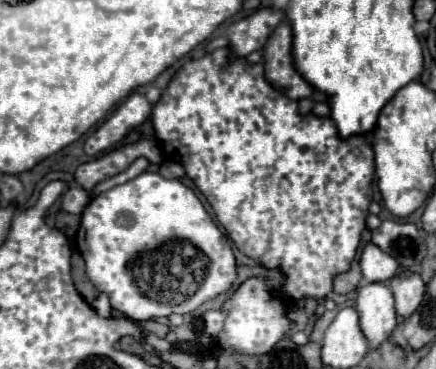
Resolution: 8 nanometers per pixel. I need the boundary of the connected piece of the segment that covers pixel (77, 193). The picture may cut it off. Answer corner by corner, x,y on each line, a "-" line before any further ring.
77,185
69,187
69,189
61,195
61,209
67,211
67,213
79,215
79,213
85,209
87,203
89,203
89,195
87,195
81,187
77,187

